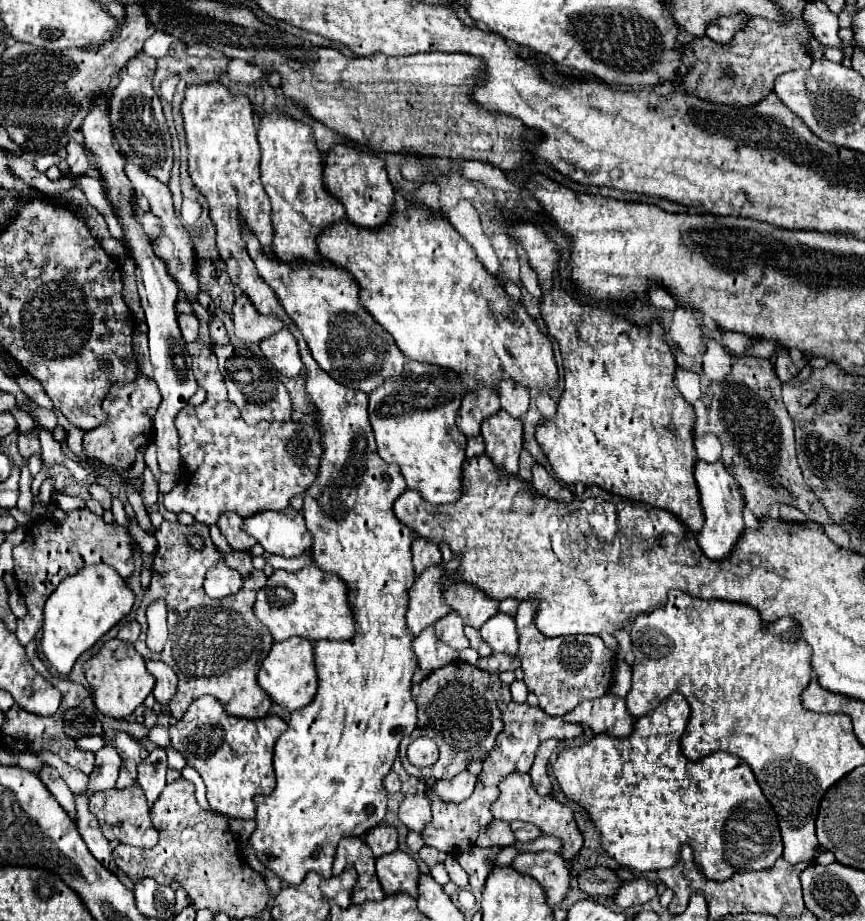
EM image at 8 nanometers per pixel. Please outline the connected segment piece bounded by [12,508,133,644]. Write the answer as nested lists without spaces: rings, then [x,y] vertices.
[[[89,508],[67,512],[61,520],[53,516],[41,516],[33,520],[27,526],[25,540],[13,548],[12,556],[15,560],[13,576],[29,610],[25,618],[17,620],[15,634],[21,644],[29,644],[35,638],[37,630],[43,624],[43,604],[65,576],[77,574],[83,566],[101,562],[115,568],[123,580],[133,574],[133,548],[129,534],[123,528],[107,526]]]

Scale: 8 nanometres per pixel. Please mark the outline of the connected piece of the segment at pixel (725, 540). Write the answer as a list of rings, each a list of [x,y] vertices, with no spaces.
[[[697,460],[695,478],[697,478],[695,482],[697,482],[697,488],[699,488],[701,508],[705,512],[705,526],[697,534],[697,542],[699,542],[701,550],[705,552],[705,556],[709,556],[709,560],[721,562],[721,560],[731,556],[737,540],[741,538],[741,534],[745,534],[743,496],[739,492],[737,482],[729,476],[729,472],[725,470],[725,466],[721,462],[707,464],[707,462],[699,462]]]

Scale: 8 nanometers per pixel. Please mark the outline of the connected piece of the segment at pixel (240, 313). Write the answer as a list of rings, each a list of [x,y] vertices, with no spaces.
[[[239,294],[233,304],[233,322],[235,336],[245,344],[259,344],[283,328],[277,316],[259,314],[245,294]]]

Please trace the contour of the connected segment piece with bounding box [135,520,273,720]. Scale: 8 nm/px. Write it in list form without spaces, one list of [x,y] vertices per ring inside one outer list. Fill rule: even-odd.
[[[163,520],[161,528],[155,532],[157,552],[153,556],[151,584],[145,592],[145,598],[137,610],[137,622],[141,624],[141,634],[135,642],[135,650],[145,660],[161,660],[173,668],[179,678],[179,688],[173,700],[169,702],[169,712],[173,718],[181,720],[193,700],[211,694],[215,696],[225,712],[239,718],[263,718],[269,712],[271,698],[257,684],[259,664],[269,652],[273,638],[265,624],[253,616],[253,602],[257,588],[265,584],[265,574],[251,566],[249,552],[233,552],[225,558],[225,564],[231,570],[237,570],[243,578],[241,590],[237,596],[227,598],[209,598],[203,590],[205,574],[215,566],[221,556],[209,538],[209,528],[205,524],[183,526],[179,522]],[[189,536],[203,538],[203,550],[195,550],[189,544]],[[155,600],[167,602],[167,624],[169,624],[169,642],[163,652],[151,652],[145,644],[147,604]]]

